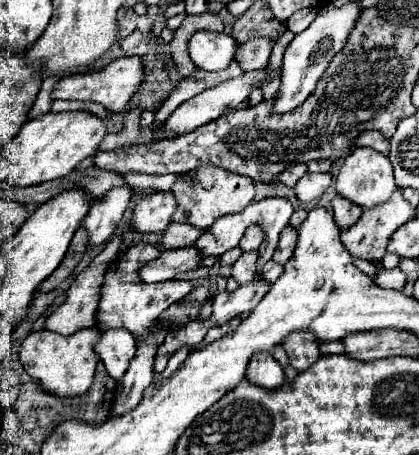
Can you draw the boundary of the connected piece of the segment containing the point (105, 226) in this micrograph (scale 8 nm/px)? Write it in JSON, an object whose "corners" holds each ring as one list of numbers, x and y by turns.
{"corners":[[124,186,124,188,114,188,92,202,92,208,88,210,88,216,84,218,82,224,88,234,90,246,102,246,114,234,118,222,122,220,124,210,128,208,130,196,132,190]]}

